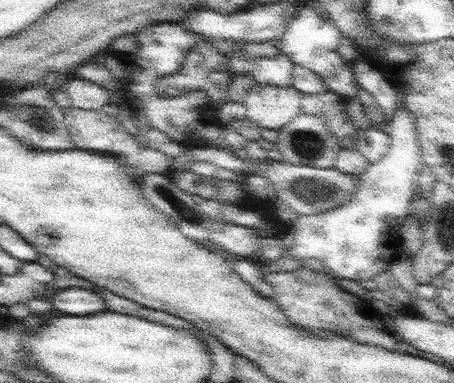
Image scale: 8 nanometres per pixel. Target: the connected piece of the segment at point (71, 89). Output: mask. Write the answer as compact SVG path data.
M72 76L69 79L67 94L70 96L72 106L81 110L101 110L109 104L110 92L94 82Z

